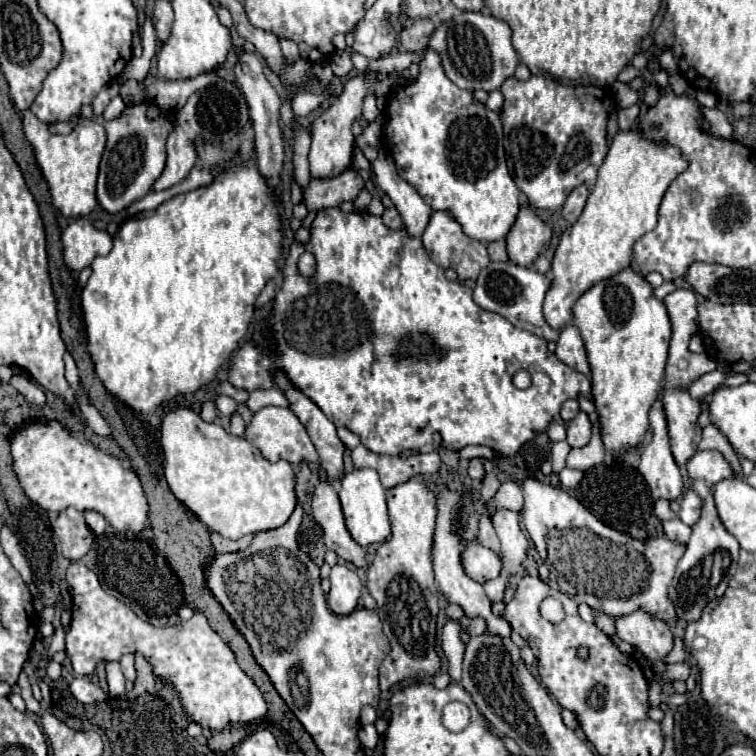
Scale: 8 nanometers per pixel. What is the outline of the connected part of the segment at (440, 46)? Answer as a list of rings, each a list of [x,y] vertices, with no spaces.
[[[464,11],[456,19],[450,19],[440,25],[430,35],[428,49],[434,49],[440,55],[446,75],[460,89],[474,91],[480,87],[484,91],[494,91],[500,89],[506,77],[514,75],[514,69],[518,65],[518,55],[512,47],[510,37],[512,29],[502,19],[496,19],[486,11]]]

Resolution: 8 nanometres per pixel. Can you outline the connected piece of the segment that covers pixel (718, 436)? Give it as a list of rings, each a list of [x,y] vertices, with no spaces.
[[[710,423],[710,425],[704,427],[702,441],[700,441],[698,447],[700,447],[700,449],[716,449],[716,451],[720,451],[720,453],[732,463],[736,475],[740,473],[740,465],[738,465],[738,457],[736,457],[736,453],[734,453],[732,445],[728,443],[728,439],[722,435],[722,431],[720,431],[716,425]]]

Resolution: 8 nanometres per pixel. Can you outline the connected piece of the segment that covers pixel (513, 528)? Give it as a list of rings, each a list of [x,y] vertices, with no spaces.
[[[498,509],[492,515],[492,525],[500,539],[500,559],[502,559],[502,573],[500,577],[508,581],[512,575],[524,571],[528,561],[528,547],[530,541],[520,527],[520,513],[510,509]]]

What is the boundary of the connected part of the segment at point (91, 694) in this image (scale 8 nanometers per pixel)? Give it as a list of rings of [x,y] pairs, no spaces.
[[[76,677],[76,679],[70,683],[70,691],[72,691],[72,695],[74,695],[80,703],[84,703],[84,705],[88,705],[88,703],[98,703],[98,701],[104,701],[104,699],[106,699],[104,691],[102,691],[96,683],[92,683],[88,677]]]

